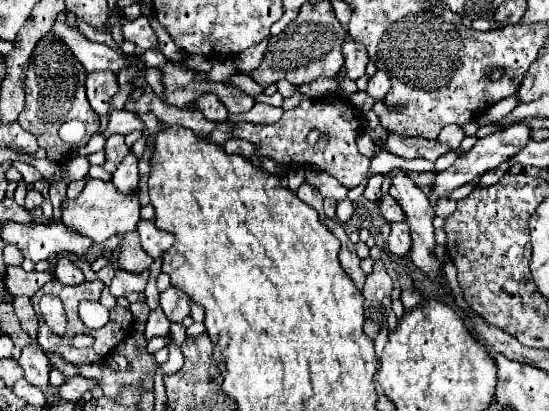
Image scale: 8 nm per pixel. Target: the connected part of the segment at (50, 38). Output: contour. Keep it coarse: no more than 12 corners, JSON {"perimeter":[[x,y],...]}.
{"perimeter":[[53,29],[35,45],[17,121],[49,161],[73,151],[65,121],[99,129],[85,67]]}

